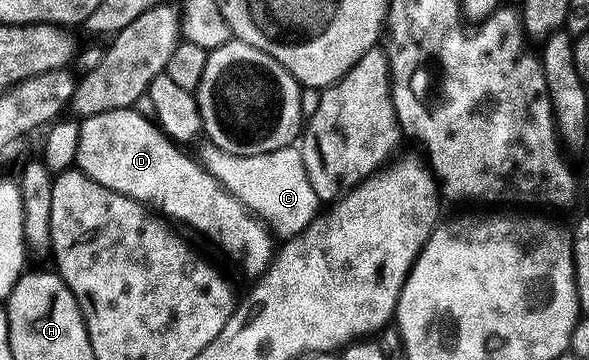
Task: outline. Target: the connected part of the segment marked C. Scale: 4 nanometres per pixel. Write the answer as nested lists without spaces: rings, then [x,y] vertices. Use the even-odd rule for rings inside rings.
[[[211,143],[204,147],[199,155],[201,167],[211,173],[244,208],[249,209],[274,237],[298,236],[319,214],[317,195],[315,190],[311,190],[303,158],[296,147],[254,156],[236,156],[227,150],[219,150],[219,146]]]

